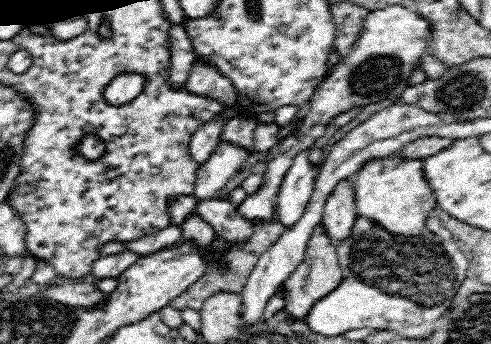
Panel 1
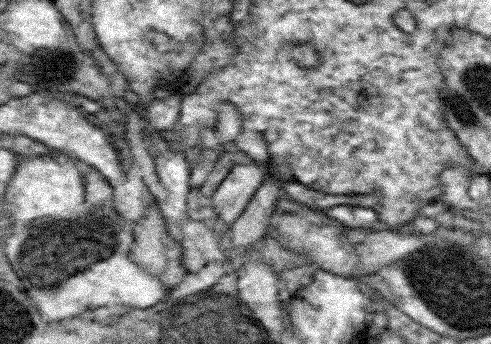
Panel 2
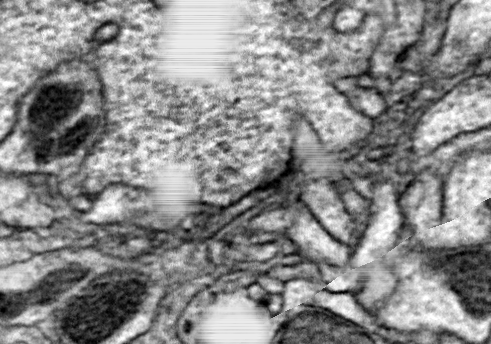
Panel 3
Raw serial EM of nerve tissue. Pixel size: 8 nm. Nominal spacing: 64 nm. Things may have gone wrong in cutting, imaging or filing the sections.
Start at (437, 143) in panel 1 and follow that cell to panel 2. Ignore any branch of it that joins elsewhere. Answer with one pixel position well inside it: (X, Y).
(23, 146)

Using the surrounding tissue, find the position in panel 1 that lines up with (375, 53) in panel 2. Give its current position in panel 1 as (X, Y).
(52, 93)

